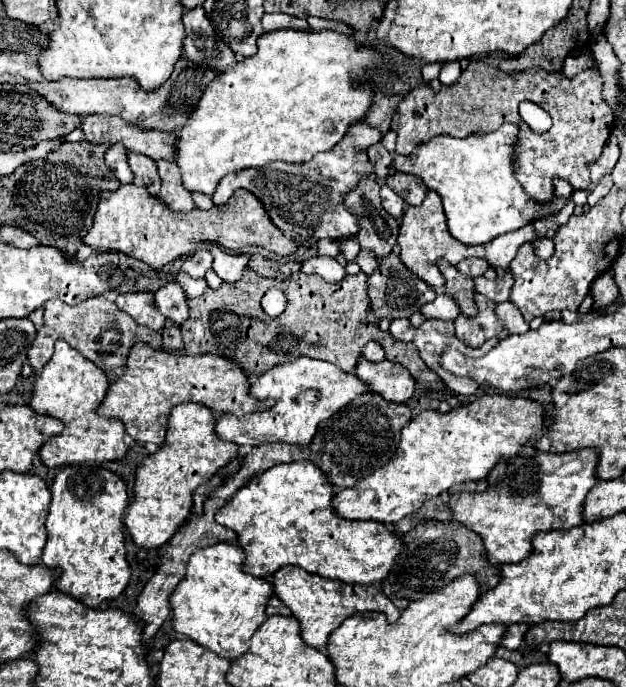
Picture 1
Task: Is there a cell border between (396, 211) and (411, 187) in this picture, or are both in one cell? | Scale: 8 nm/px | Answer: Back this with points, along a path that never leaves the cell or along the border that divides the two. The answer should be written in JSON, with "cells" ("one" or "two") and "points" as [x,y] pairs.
{"cells":"two","points":[[386,184],[396,195],[399,195],[399,198],[402,198],[407,203],[407,206]]}

